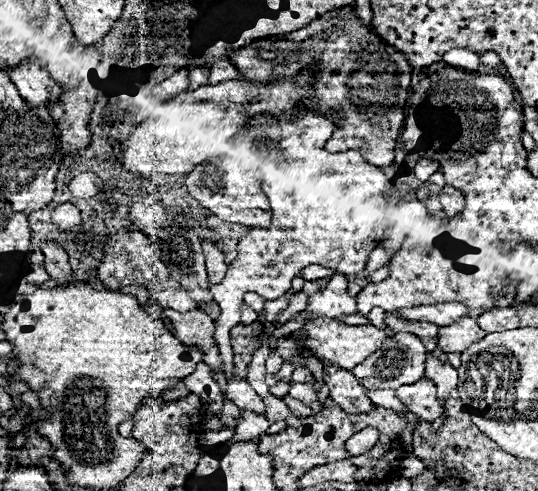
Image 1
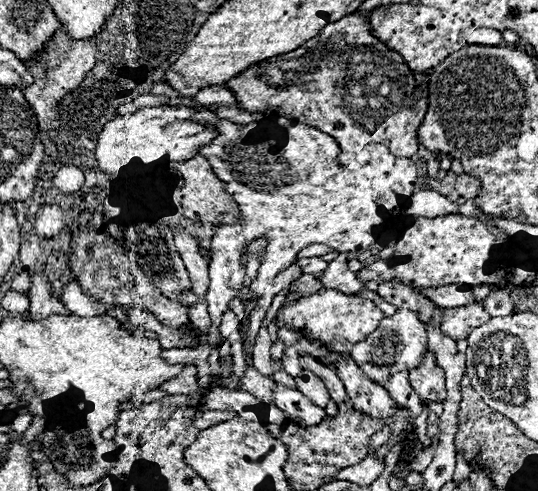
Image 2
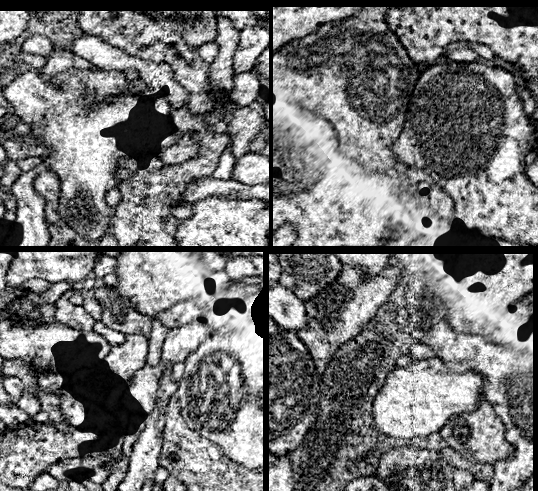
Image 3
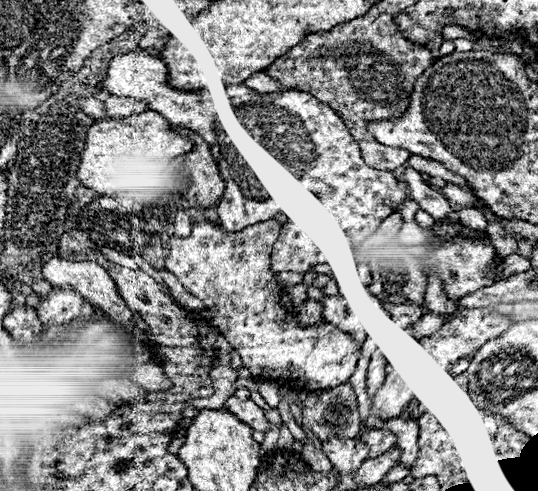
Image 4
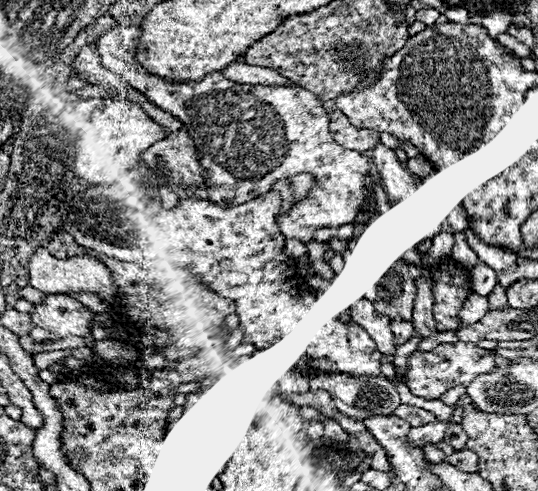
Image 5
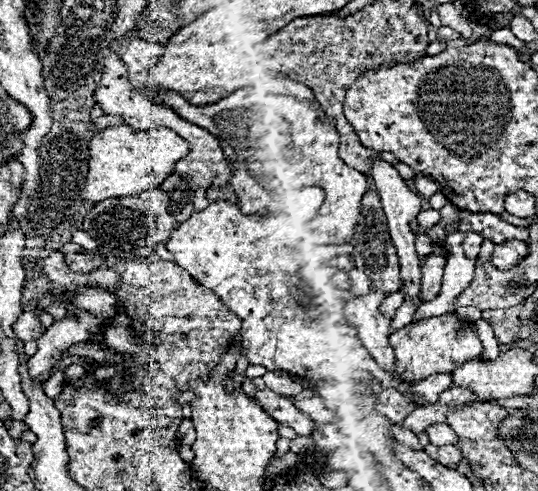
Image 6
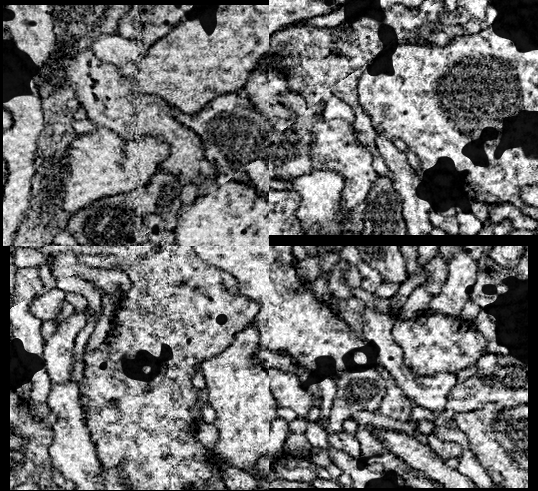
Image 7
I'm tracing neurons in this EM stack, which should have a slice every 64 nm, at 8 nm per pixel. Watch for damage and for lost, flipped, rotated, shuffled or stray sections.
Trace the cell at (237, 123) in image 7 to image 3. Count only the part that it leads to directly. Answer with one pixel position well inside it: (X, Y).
(348, 213)

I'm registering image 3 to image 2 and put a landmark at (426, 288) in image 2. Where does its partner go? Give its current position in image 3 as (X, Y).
(150, 311)

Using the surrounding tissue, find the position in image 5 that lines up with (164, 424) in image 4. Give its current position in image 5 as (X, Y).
(162, 412)

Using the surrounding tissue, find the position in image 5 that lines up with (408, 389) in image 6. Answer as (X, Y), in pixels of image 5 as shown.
(424, 401)

